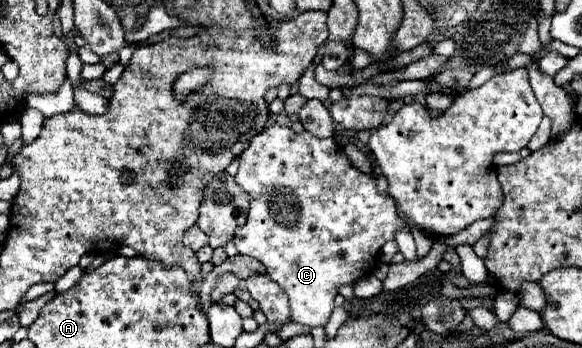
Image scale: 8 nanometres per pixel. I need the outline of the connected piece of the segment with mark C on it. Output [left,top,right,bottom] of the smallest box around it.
[234,126,410,328]

